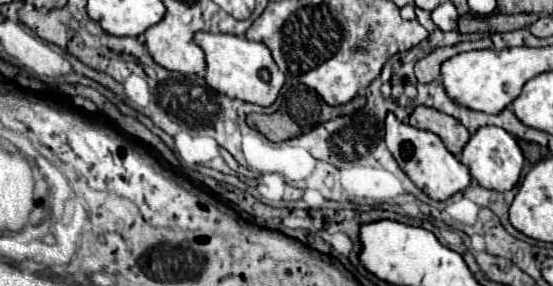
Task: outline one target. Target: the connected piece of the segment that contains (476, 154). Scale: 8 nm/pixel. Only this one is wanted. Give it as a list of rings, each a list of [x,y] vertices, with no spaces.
[[[482,126],[482,128],[476,130],[476,134],[464,146],[462,164],[468,166],[472,178],[482,188],[506,192],[506,190],[512,190],[518,184],[520,172],[522,172],[522,166],[524,166],[524,156],[522,156],[522,150],[520,150],[520,146],[518,146],[518,142],[512,134],[508,134],[506,130],[502,130],[498,126]]]

